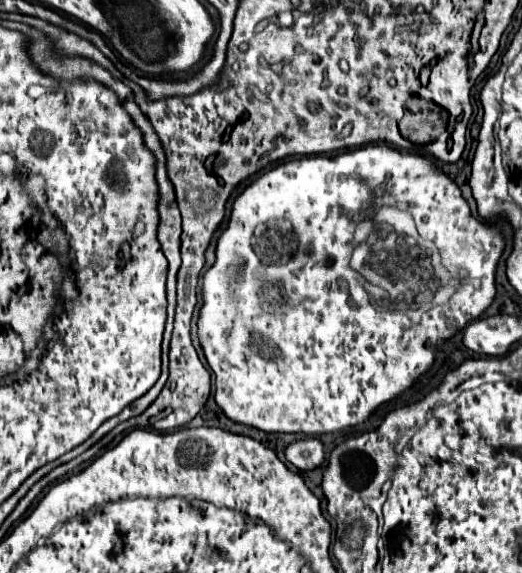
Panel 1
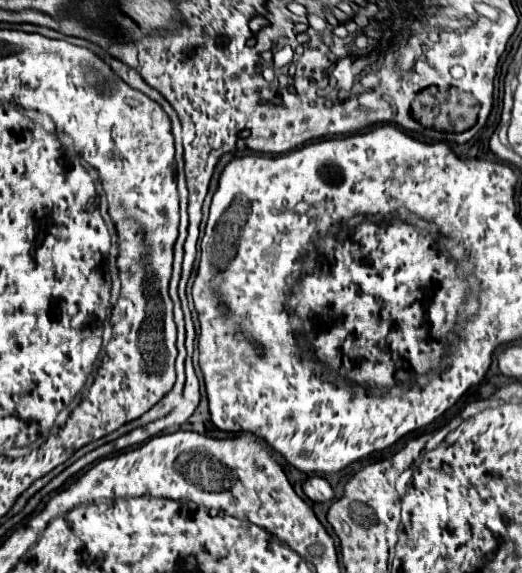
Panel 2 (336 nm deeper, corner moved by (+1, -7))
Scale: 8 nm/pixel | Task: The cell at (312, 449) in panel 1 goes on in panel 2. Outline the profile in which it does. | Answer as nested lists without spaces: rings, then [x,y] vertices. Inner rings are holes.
[[[311,476],[303,482],[303,492],[309,500],[313,502],[327,502],[333,496],[333,490],[329,486],[329,482],[321,476]]]

